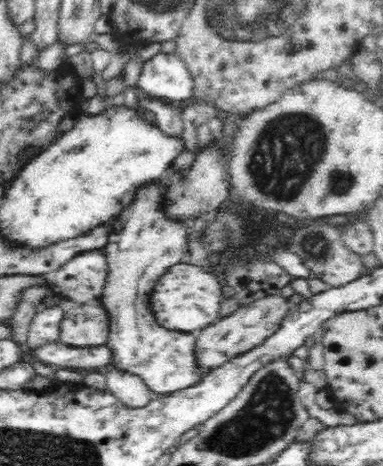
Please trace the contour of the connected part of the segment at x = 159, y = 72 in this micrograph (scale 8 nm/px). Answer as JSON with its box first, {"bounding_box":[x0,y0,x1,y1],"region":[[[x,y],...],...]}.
{"bounding_box":[137,52,193,103],"region":[[[161,52],[143,61],[137,85],[147,97],[165,103],[185,101],[193,93],[191,75],[186,70],[185,63],[174,53]]]}

